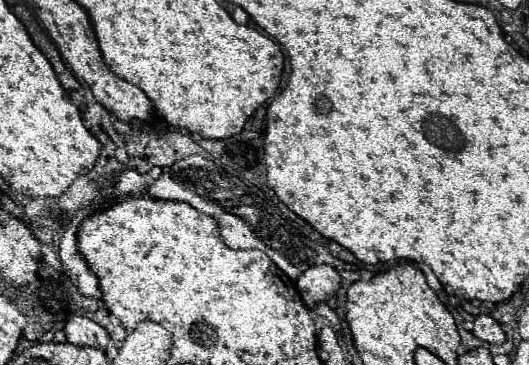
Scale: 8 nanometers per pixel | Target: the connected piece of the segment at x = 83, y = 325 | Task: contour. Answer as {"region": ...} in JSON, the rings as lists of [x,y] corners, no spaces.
{"region":[[[74,315],[68,319],[66,327],[64,327],[64,335],[66,341],[72,345],[80,345],[80,347],[96,347],[96,349],[104,349],[108,343],[108,333],[104,327],[100,327],[98,323],[94,323],[92,319],[84,317],[84,315]]]}

